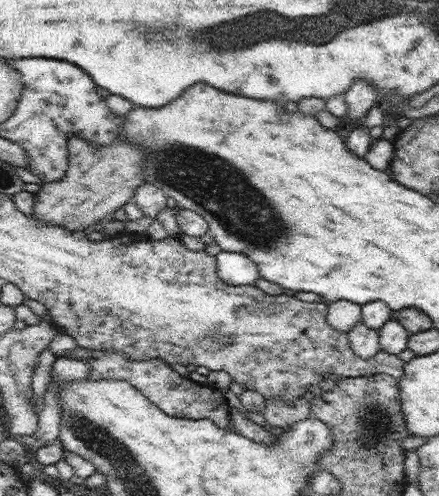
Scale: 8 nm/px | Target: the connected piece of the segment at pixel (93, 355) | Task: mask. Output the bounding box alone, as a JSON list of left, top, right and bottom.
[65,346,231,428]

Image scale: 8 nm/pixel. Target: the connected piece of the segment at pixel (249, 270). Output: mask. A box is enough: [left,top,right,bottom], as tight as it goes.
[215,251,260,285]

